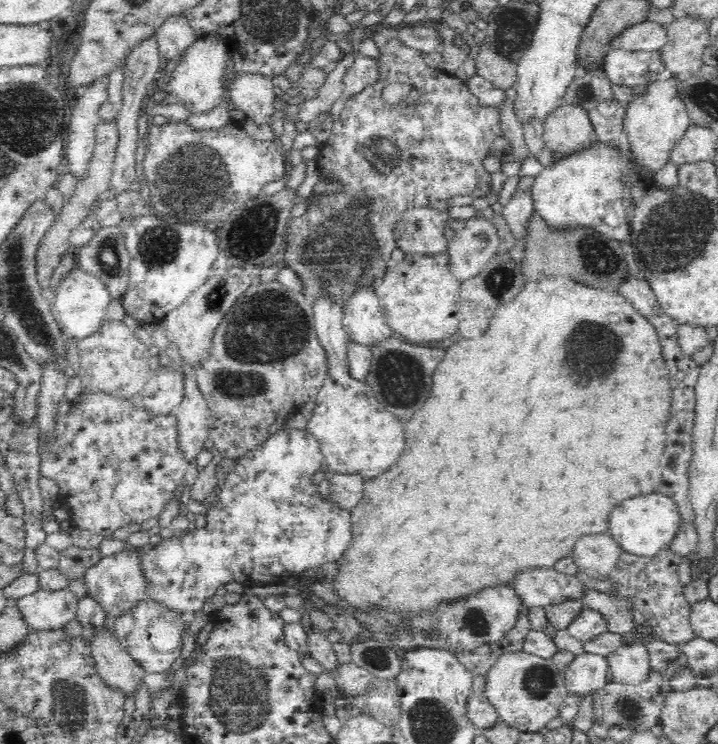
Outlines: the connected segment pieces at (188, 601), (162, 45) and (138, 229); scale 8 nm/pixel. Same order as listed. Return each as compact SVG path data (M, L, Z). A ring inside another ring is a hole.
M286 425L238 459L234 472L221 481L218 501L208 509L205 527L195 528L181 537L162 539L157 545L140 551L140 565L147 584L146 598L162 603L166 610L189 616L202 610L204 602L214 596L220 586L230 582L246 587L285 585L289 578L299 578L328 562L337 562L338 556L346 552L346 544L350 544L350 512L344 512L334 502L324 502L308 482L308 476L312 478L324 464L318 439L308 430L296 430Z
M170 16L156 32L159 55L164 60L180 58L197 39L186 16Z
M157 213L122 219L118 226L130 255L129 285L122 298L125 314L141 324L156 325L211 275L210 266L220 251L218 236L196 223L181 224Z

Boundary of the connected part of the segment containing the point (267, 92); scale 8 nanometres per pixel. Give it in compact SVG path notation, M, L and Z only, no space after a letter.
M262 75L238 76L237 83L233 84L230 102L237 109L242 110L245 119L250 118L254 124L272 124L274 114L274 84L269 77Z

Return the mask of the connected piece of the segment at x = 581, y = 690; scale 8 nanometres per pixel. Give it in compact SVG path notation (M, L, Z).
M582 653L564 670L565 685L570 693L583 697L604 688L610 681L610 667L602 654Z

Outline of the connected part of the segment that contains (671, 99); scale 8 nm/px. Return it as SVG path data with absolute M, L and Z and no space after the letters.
M673 76L666 81L656 81L648 85L648 90L644 94L634 97L632 102L626 104L627 111L623 122L625 129L625 143L634 162L639 169L646 168L648 172L658 172L669 160L675 144L685 135L688 127L691 125L691 118L687 113L686 107L677 92L677 82L680 77Z

